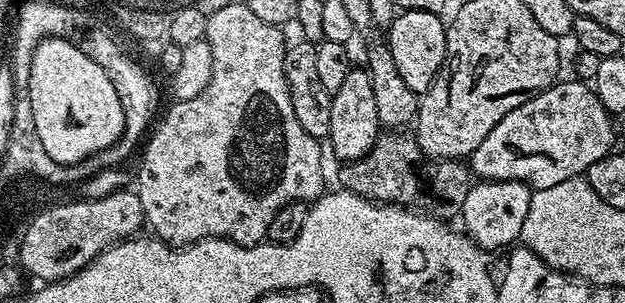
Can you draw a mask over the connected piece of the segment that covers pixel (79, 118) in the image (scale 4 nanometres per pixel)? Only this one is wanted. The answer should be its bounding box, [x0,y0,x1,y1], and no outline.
[25,38,123,162]

